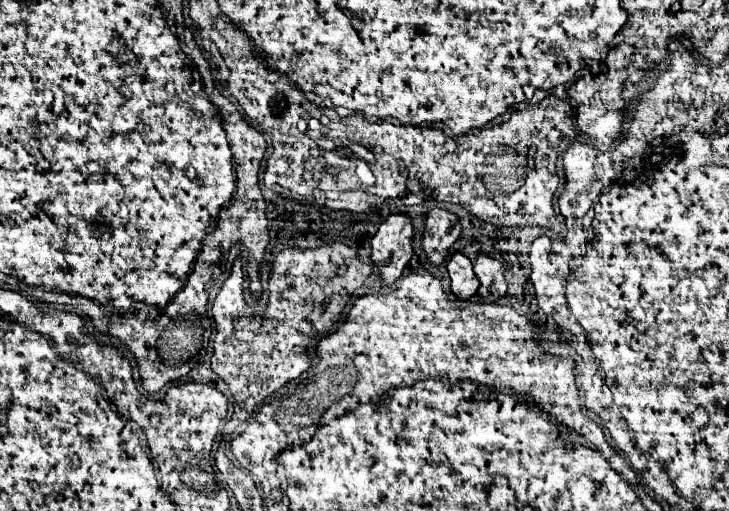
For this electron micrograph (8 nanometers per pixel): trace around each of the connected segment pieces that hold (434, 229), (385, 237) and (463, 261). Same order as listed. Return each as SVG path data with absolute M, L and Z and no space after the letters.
M431 209L427 213L421 247L431 265L441 265L445 261L445 255L449 247L459 239L459 233L461 221L457 215L443 209Z
M389 215L377 235L371 239L371 261L379 269L381 281L385 285L393 285L409 259L413 257L413 221L407 215Z
M455 253L447 269L451 277L451 293L457 299L471 299L479 287L479 279L473 273L473 263L463 253Z

